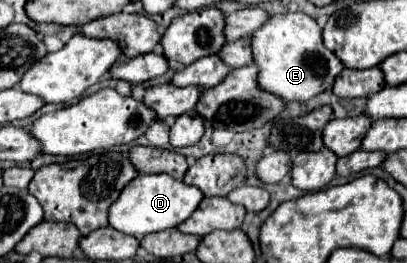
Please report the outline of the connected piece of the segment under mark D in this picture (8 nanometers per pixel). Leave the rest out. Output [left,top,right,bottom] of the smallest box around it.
[110,174,204,238]

